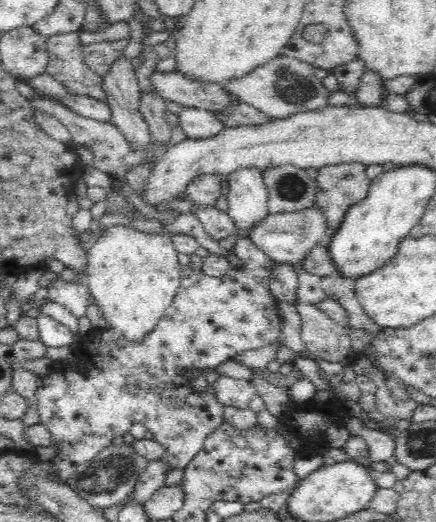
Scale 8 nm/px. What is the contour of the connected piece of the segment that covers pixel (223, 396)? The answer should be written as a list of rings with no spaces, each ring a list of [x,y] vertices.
[[[224,375],[215,380],[213,387],[222,406],[234,407],[239,410],[248,408],[250,400],[257,393],[252,382]]]

